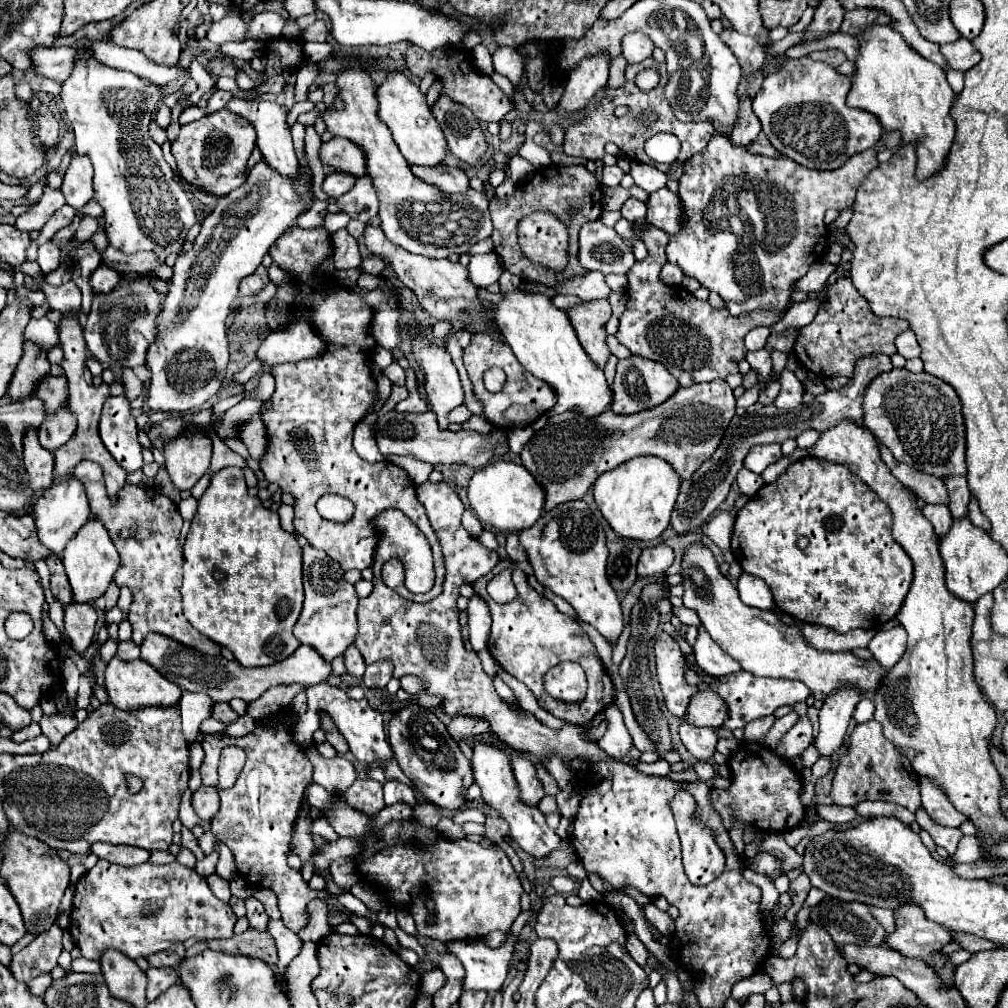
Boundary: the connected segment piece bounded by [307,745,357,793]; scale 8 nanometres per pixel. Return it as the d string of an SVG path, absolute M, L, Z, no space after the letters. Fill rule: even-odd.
M313 745L307 747L307 755L313 763L313 781L329 793L345 793L347 787L355 783L355 767L347 757L337 755L333 759L325 759Z

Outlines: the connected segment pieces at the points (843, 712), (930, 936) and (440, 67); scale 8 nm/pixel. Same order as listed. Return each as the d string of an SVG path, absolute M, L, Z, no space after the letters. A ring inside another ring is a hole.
M841 687L841 691L833 691L819 711L819 735L815 737L815 747L823 757L833 755L849 727L855 705L863 699L861 691L853 691L853 687Z
M903 905L901 909L897 909L897 911L895 911L895 925L897 925L895 933L887 935L887 937L889 937L889 939L887 939L887 945L889 945L891 949L895 949L895 951L907 955L907 957L919 957L919 959L927 961L929 965L933 965L933 967L937 969L939 977L943 979L943 981L941 981L943 985L953 985L953 977L951 977L953 965L947 963L947 959L945 959L943 955L939 955L939 949L941 949L943 945L951 943L951 941L949 941L949 939L951 939L951 931L949 931L947 927L943 927L943 925L937 925L937 923L929 921L929 919L923 915L921 907L917 907L917 905Z
M409 45L407 57L405 57L405 65L411 75L423 79L427 73L433 73L443 85L441 95L449 95L453 101L469 107L481 123L491 123L491 121L499 123L513 109L513 105L509 103L505 93L493 83L493 79L489 75L481 75L479 71L473 69L473 63L475 63L473 51L469 51L465 47L453 47L453 49L441 49L441 51L421 51L421 47Z

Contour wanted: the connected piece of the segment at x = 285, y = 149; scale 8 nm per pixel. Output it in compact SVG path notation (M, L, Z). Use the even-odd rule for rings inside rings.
M231 99L227 105L233 113L249 119L257 131L257 147L261 149L263 157L267 159L267 163L271 167L275 167L279 171L279 175L285 175L287 179L291 179L293 175L297 175L299 171L299 161L295 157L293 151L293 141L291 141L291 133L287 129L287 113L281 105L277 105L275 101L261 101L261 99L253 99L253 101L245 101L245 99Z

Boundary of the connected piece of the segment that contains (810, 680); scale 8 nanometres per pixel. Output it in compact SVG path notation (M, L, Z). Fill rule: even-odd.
M695 541L685 549L681 559L681 577L685 587L683 605L697 611L711 639L745 671L751 671L757 677L799 679L813 693L821 691L825 695L841 685L855 685L861 691L869 691L879 685L885 669L877 661L863 661L853 653L817 651L803 641L797 627L783 625L773 611L763 611L741 603L737 589L725 575L721 575L711 549L701 541Z

